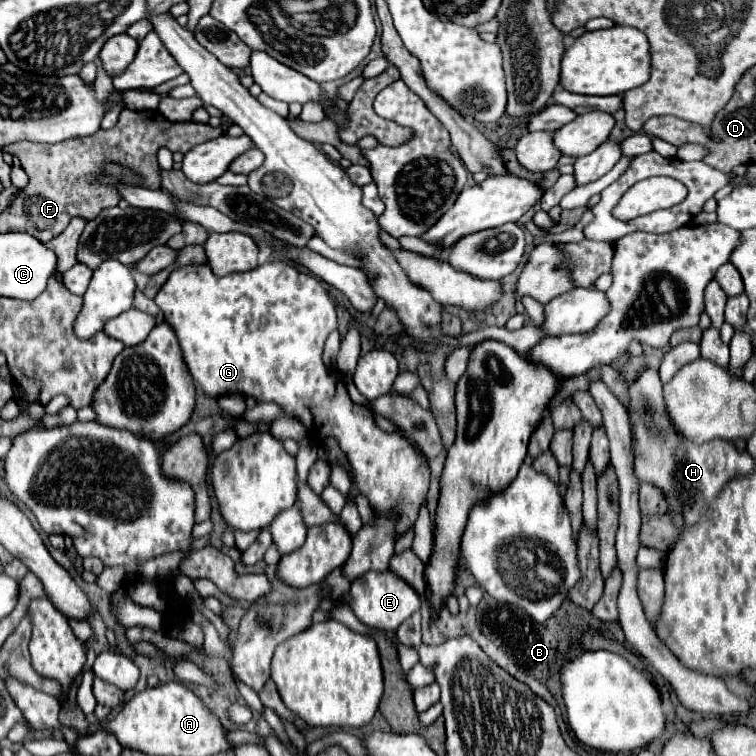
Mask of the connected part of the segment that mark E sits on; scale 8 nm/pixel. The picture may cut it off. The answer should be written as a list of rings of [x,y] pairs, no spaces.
[[[369,571],[361,579],[351,583],[351,589],[345,595],[345,603],[353,609],[355,617],[363,625],[381,629],[381,631],[397,631],[397,627],[419,609],[421,599],[413,591],[413,587],[409,587],[401,577],[393,575],[391,571],[385,571],[385,573]]]

